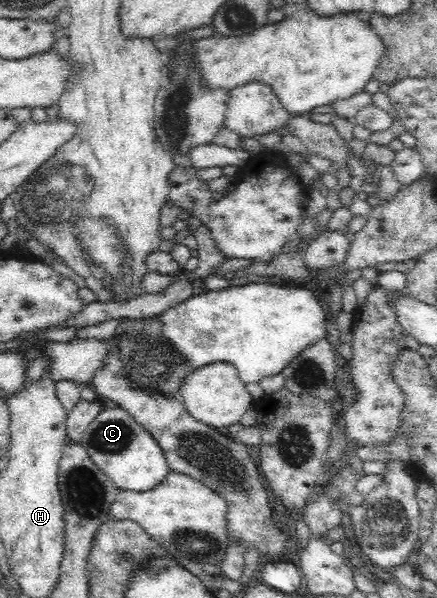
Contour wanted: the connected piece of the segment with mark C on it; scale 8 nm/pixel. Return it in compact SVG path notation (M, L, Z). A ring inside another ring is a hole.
M119 407L101 410L99 416L90 423L80 443L95 465L110 477L119 490L145 493L163 483L164 477L170 473L163 451L153 437Z

